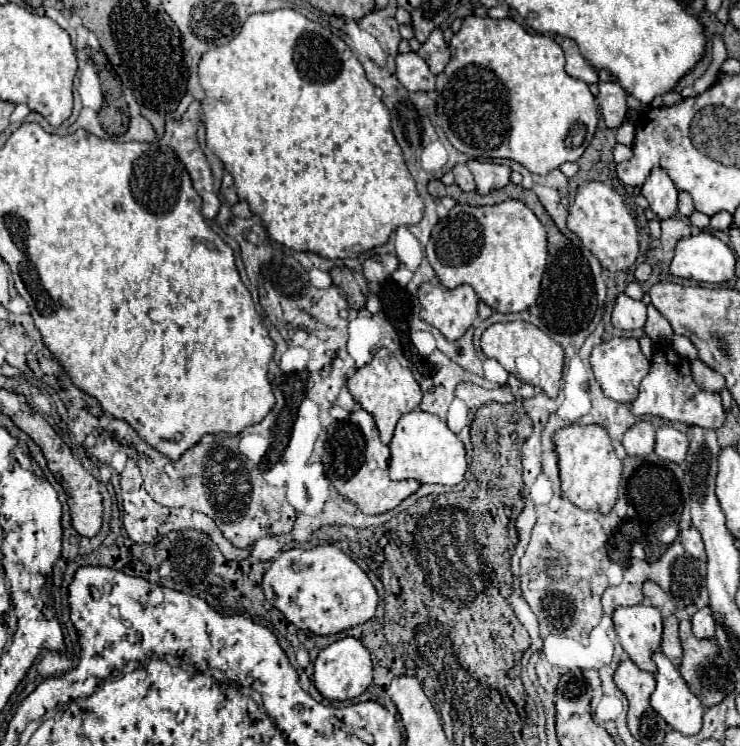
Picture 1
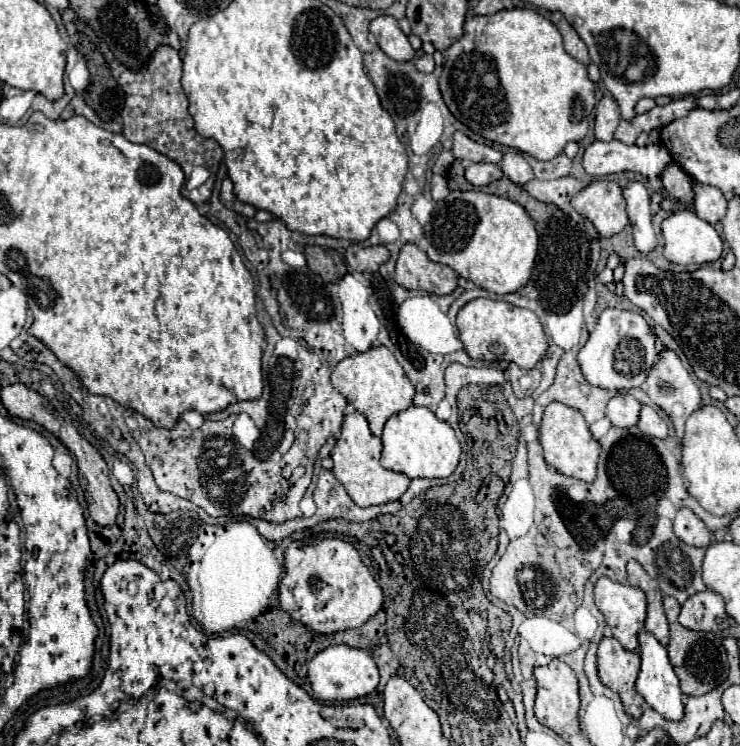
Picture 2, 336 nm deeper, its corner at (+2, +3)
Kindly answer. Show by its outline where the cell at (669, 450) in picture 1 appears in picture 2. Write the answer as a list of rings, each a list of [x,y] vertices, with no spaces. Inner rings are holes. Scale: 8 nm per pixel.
[[[643,405],[643,407],[641,407],[637,427],[639,427],[643,433],[647,433],[647,435],[651,435],[651,437],[657,437],[657,439],[665,439],[667,433],[669,433],[669,427],[667,427],[665,419],[663,419],[651,405]]]

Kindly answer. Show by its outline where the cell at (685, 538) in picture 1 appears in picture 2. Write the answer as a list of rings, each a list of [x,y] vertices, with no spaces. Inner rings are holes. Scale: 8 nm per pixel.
[[[687,507],[677,511],[677,517],[673,521],[675,535],[693,547],[709,547],[711,545],[711,531],[707,525]]]

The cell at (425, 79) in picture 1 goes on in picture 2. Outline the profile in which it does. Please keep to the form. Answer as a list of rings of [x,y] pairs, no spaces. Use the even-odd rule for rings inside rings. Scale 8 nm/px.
[[[379,15],[377,19],[371,21],[369,31],[373,33],[373,37],[377,39],[379,49],[387,57],[391,57],[395,61],[409,61],[409,59],[413,59],[415,51],[409,45],[405,33],[399,29],[395,17],[391,17],[391,15]]]

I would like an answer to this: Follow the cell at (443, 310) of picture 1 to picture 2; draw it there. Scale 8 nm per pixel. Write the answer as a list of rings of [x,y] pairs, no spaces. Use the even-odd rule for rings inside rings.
[[[405,243],[395,263],[395,281],[405,289],[447,295],[457,287],[457,273],[447,265],[431,261],[415,243]]]

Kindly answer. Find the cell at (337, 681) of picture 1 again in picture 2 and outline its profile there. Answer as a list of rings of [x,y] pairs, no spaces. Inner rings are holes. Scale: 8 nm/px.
[[[331,645],[319,651],[309,663],[309,681],[313,697],[321,701],[351,701],[373,693],[379,685],[379,671],[373,657],[365,649],[353,649],[347,645]]]

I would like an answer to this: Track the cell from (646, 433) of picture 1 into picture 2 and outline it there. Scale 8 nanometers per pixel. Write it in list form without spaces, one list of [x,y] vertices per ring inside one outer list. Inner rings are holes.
[[[617,393],[607,403],[607,417],[615,427],[625,429],[625,427],[637,425],[639,409],[641,409],[641,403],[635,397],[631,397],[629,393]]]

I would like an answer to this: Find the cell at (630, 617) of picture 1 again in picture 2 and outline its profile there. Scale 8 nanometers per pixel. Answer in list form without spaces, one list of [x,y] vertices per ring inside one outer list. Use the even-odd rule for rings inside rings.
[[[601,577],[595,583],[595,603],[611,627],[613,637],[629,651],[637,649],[637,635],[647,615],[645,593],[627,583]]]

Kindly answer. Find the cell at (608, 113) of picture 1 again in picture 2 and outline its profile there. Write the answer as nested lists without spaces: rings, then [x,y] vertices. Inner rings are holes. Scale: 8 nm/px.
[[[603,97],[597,105],[595,105],[595,139],[599,141],[611,141],[613,133],[617,129],[621,121],[621,113],[619,113],[619,105],[613,97]]]

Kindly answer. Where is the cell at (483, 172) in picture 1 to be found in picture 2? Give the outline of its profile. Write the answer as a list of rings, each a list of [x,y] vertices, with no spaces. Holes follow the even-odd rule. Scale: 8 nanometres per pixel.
[[[455,131],[453,135],[453,149],[451,153],[455,155],[455,159],[461,159],[461,161],[487,161],[487,163],[499,163],[501,161],[501,151],[489,147],[489,145],[483,145],[483,143],[477,143],[469,137],[465,137],[465,133],[461,131]]]

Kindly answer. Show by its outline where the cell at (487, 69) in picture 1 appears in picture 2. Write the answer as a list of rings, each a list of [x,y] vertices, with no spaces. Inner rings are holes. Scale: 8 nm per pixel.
[[[503,9],[495,15],[475,15],[465,21],[463,37],[447,49],[439,85],[449,111],[471,131],[529,153],[539,161],[553,159],[569,141],[581,141],[597,103],[595,83],[587,77],[587,67],[567,55],[557,27],[533,9]]]

